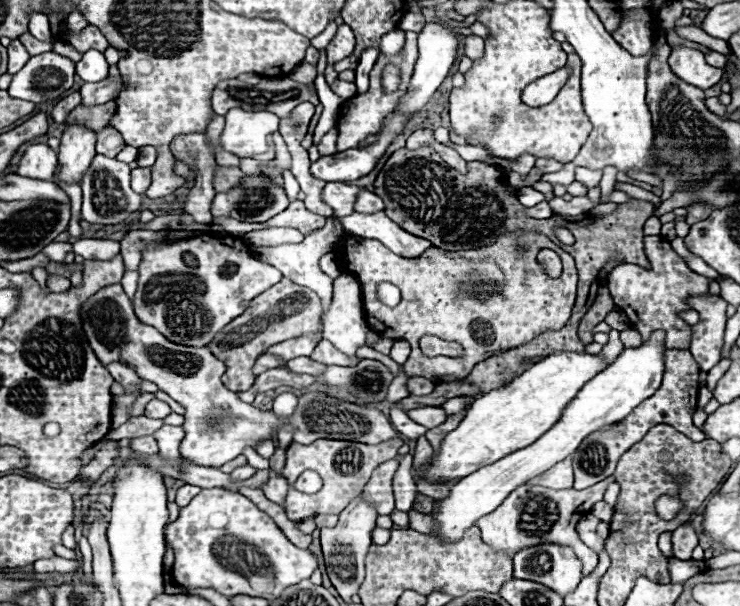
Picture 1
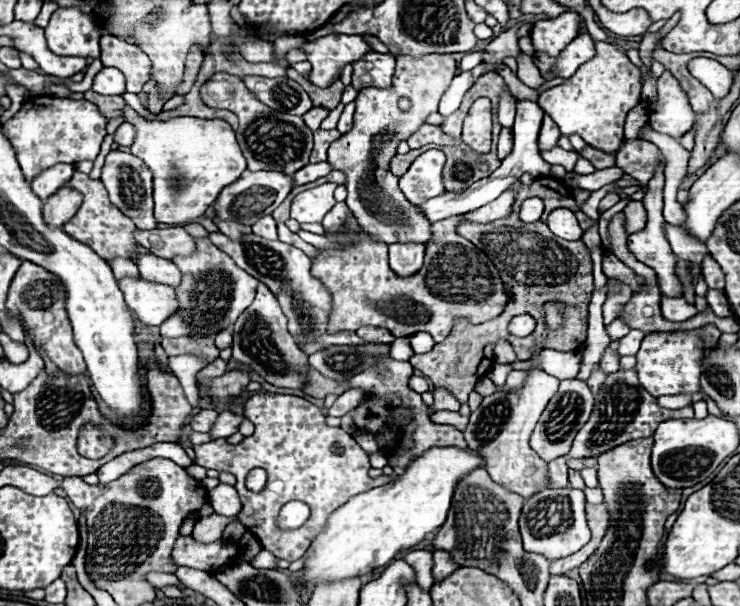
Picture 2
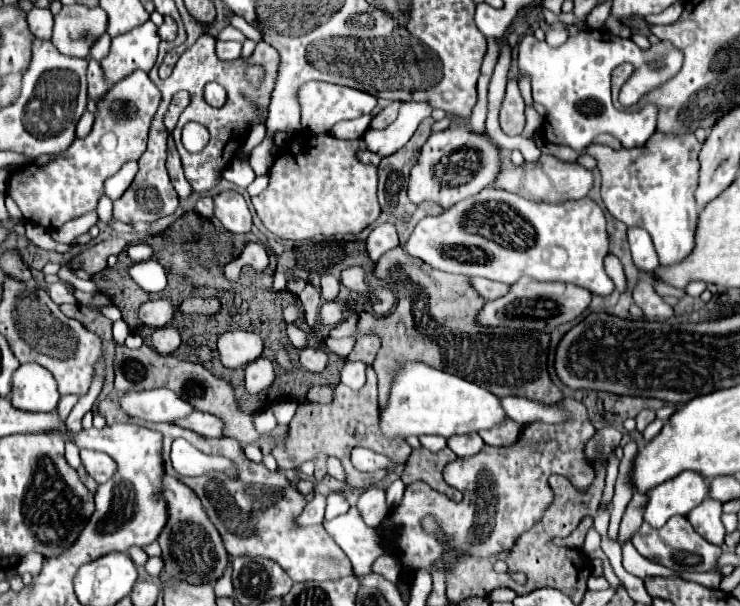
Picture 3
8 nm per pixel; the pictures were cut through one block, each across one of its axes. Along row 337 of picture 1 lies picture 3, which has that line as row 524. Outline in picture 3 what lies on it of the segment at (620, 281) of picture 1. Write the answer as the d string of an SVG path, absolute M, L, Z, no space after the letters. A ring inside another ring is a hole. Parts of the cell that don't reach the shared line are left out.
M686 516L670 518L664 528L652 528L648 522L644 522L638 528L638 532L632 536L632 544L648 560L658 562L658 564L662 564L662 566L666 566L678 574L682 574L682 572L708 572L716 566L716 560L722 554L722 550L718 546L706 542L692 528L692 524L686 520Z

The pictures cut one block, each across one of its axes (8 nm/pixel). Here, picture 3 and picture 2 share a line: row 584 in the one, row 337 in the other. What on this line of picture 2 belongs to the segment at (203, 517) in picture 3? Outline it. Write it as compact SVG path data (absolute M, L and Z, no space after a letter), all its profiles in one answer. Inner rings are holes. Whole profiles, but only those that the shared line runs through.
M208 238L196 240L196 254L188 258L176 256L172 260L182 272L182 284L176 288L180 308L174 316L170 316L162 326L160 334L164 338L178 336L216 336L226 326L234 324L236 318L252 304L254 292L258 288L258 280L246 274L242 268L230 260L224 252L220 252Z

